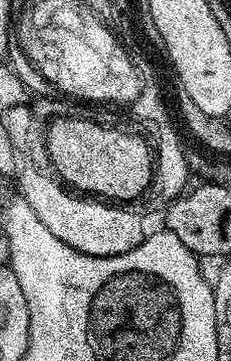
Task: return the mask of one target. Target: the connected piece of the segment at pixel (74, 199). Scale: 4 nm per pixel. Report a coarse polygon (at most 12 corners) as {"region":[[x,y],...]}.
{"region":[[54,179],[20,195],[59,242],[88,256],[127,254],[147,228],[128,207],[82,198]]}

